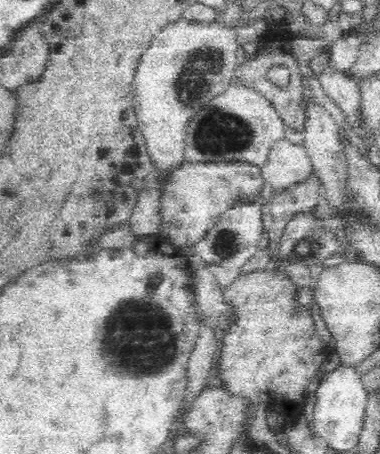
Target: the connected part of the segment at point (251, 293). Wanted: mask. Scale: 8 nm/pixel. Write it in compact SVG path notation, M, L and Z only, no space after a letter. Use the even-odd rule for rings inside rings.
M264 269L237 274L229 286L222 288L225 303L237 312L234 325L219 335L218 374L213 381L224 383L231 394L248 398L255 411L260 396L268 394L275 404L271 409L279 410L290 421L303 411L304 392L325 361L325 344L315 333L309 308L297 302L299 286L285 270L265 272Z

